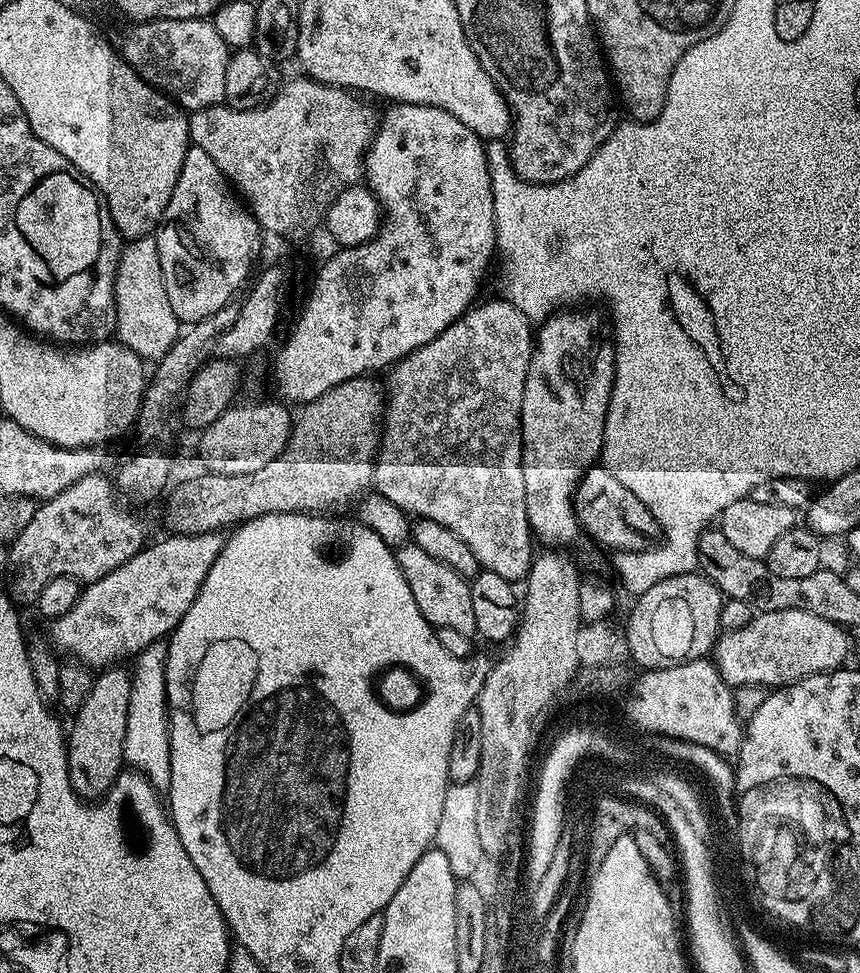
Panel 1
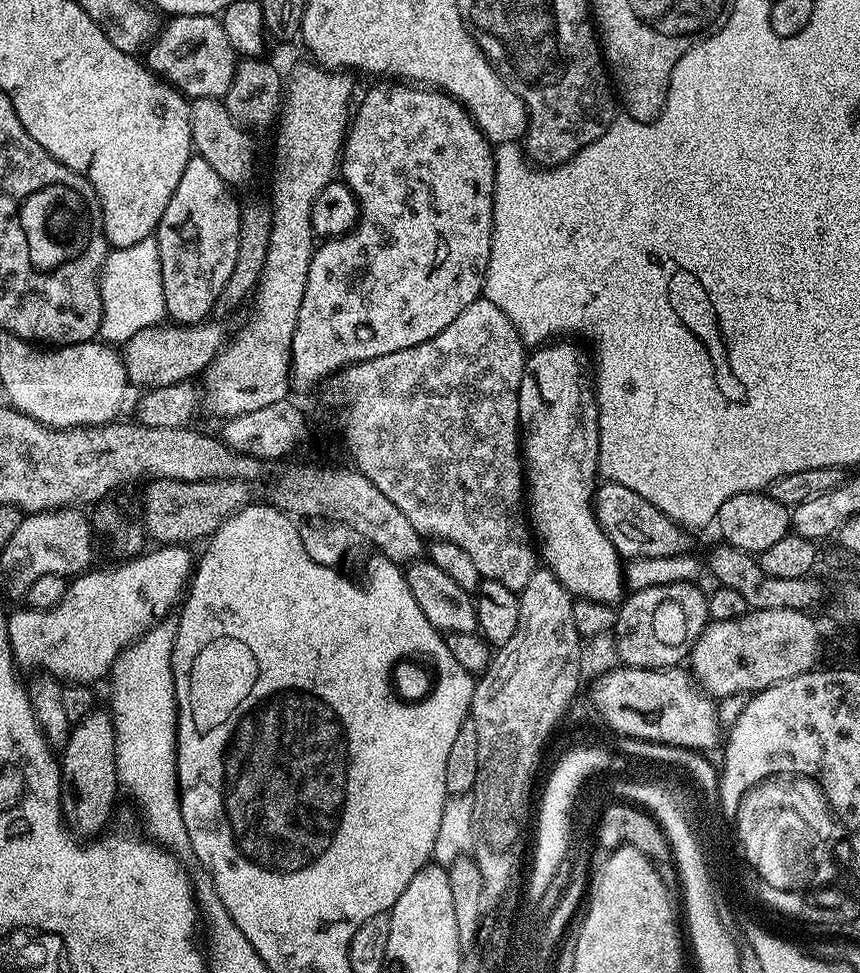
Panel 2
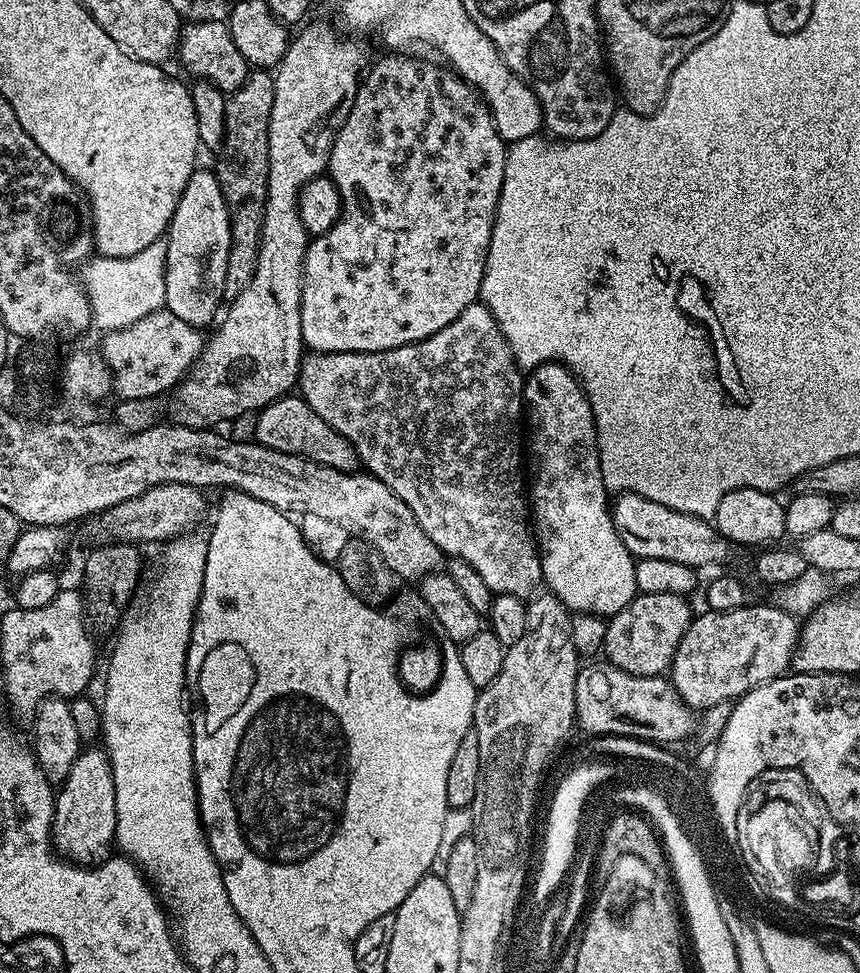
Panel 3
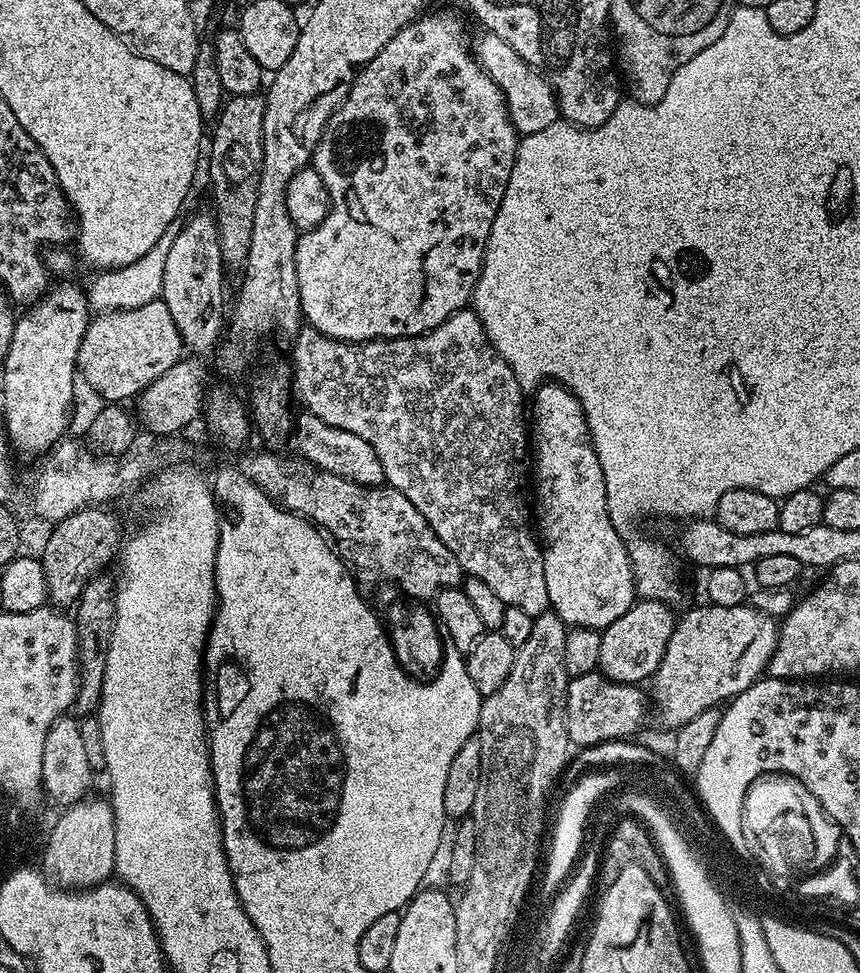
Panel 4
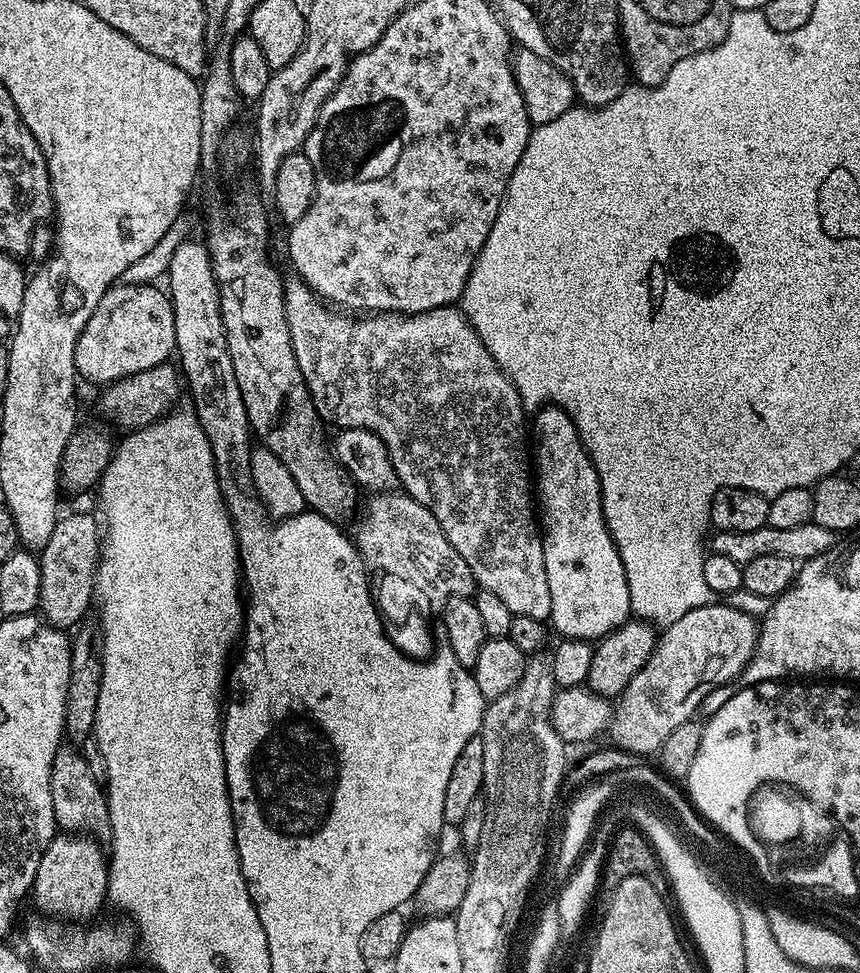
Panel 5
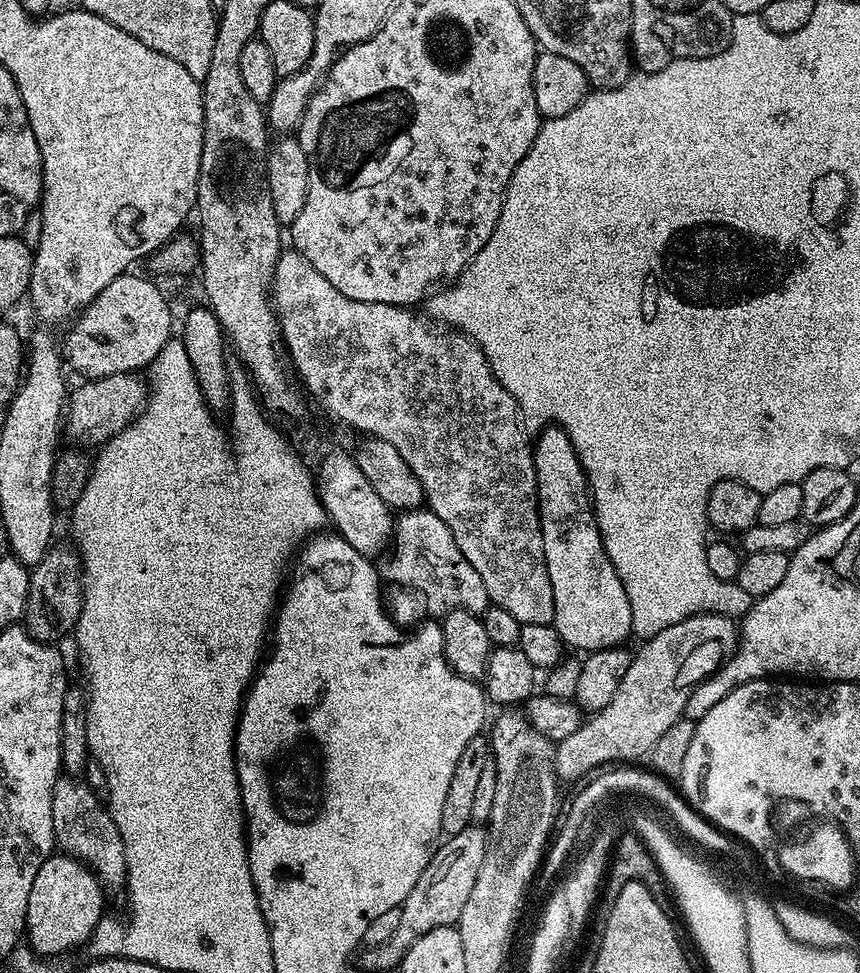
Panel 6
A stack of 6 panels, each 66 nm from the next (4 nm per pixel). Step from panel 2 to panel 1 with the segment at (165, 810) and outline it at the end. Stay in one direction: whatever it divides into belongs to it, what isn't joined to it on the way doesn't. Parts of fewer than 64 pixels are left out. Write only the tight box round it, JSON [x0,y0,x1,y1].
[124,642,170,790]

